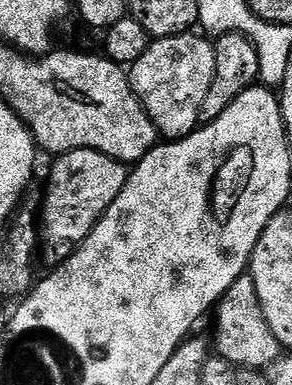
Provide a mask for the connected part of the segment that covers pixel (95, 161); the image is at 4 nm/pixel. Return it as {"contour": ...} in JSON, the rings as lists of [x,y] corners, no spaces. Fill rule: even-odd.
{"contour":[[[88,148],[64,152],[56,160],[59,161],[52,166],[51,177],[47,180],[43,212],[41,208],[37,220],[41,260],[47,266],[64,264],[83,245],[109,206],[113,206],[117,194],[121,194],[129,175],[128,165]]]}

